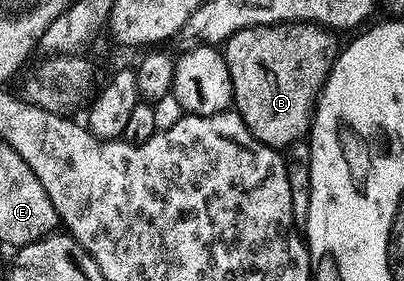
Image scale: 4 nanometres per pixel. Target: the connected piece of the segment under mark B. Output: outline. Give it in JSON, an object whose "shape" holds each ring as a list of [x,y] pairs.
{"shape":[[[301,23],[294,25],[274,25],[272,27],[248,27],[242,31],[236,31],[233,36],[225,40],[223,44],[223,54],[225,56],[225,68],[228,71],[231,84],[231,103],[235,108],[237,116],[244,121],[250,134],[259,140],[260,143],[266,143],[274,149],[285,149],[289,144],[300,140],[308,132],[311,122],[311,110],[315,105],[315,100],[320,92],[321,84],[325,82],[325,77],[330,68],[333,67],[335,58],[335,46],[333,47],[334,36],[312,23]]]}

